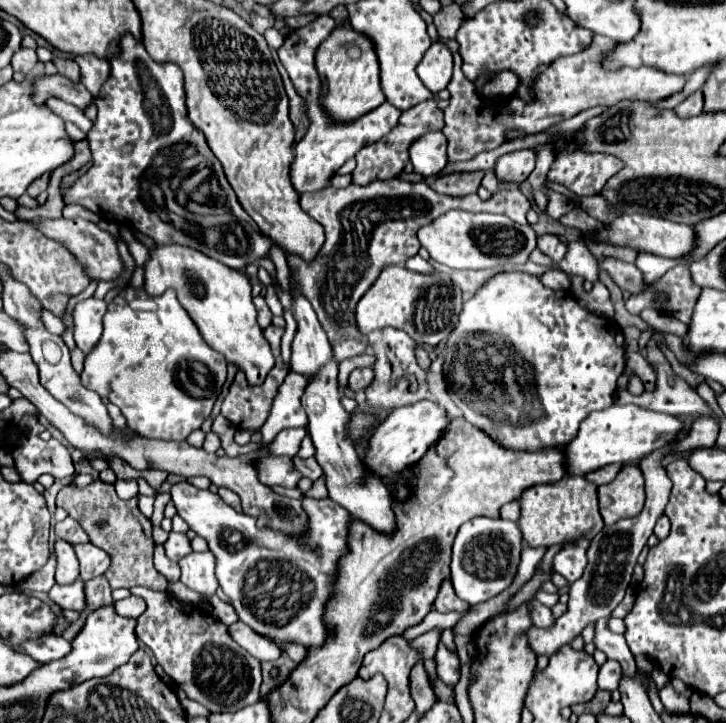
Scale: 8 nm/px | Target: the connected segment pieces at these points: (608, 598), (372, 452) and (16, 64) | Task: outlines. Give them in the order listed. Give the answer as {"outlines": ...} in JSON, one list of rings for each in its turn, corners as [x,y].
{"outlines":[[[[663,448],[661,452],[653,452],[653,456],[649,456],[649,460],[641,460],[641,464],[639,464],[639,468],[645,476],[645,488],[647,488],[647,502],[645,502],[643,512],[633,516],[631,520],[619,520],[613,526],[605,526],[591,540],[589,564],[583,572],[581,580],[573,582],[569,588],[569,610],[561,618],[557,618],[553,626],[549,626],[549,628],[531,626],[525,632],[529,646],[535,652],[535,656],[543,656],[543,654],[553,656],[563,646],[571,644],[585,630],[585,626],[597,622],[599,618],[611,616],[615,606],[623,600],[625,590],[627,590],[629,580],[631,580],[631,574],[633,574],[633,568],[637,564],[637,556],[641,554],[643,546],[647,544],[647,538],[653,534],[653,526],[655,526],[657,518],[663,514],[667,500],[669,500],[671,484],[669,484],[667,472],[663,468],[665,450],[667,448]]],[[[421,400],[411,406],[401,406],[395,408],[373,432],[369,438],[369,448],[367,448],[367,468],[379,476],[395,476],[401,474],[405,468],[411,468],[417,464],[427,450],[441,438],[449,424],[447,412],[439,408],[435,402]]],[[[21,48],[21,50],[17,50],[15,56],[13,56],[13,60],[11,60],[13,70],[15,70],[15,72],[23,72],[23,74],[27,74],[35,64],[37,64],[37,54],[35,54],[35,50],[31,50],[31,48]]]]}

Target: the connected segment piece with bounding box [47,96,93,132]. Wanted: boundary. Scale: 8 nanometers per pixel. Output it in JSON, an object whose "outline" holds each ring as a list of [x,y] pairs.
{"outline":[[[51,96],[51,98],[47,98],[47,104],[49,104],[55,112],[59,112],[63,120],[73,122],[73,124],[75,124],[77,128],[81,128],[83,132],[87,132],[87,130],[93,126],[93,124],[91,124],[91,120],[83,114],[83,110],[79,110],[79,108],[77,108],[77,106],[73,106],[73,104],[63,102],[61,98]]]}

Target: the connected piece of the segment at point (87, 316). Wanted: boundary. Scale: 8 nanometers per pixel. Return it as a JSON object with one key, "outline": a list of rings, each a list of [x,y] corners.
{"outline":[[[89,298],[73,308],[73,338],[77,346],[85,352],[91,352],[97,340],[101,338],[103,332],[103,314],[107,310],[105,300]]]}

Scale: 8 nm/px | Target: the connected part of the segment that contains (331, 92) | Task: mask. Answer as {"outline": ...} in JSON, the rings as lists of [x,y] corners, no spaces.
{"outline":[[[349,22],[337,24],[317,50],[317,72],[323,82],[321,102],[335,120],[355,120],[385,102],[379,80],[379,60],[369,36],[353,30]]]}

